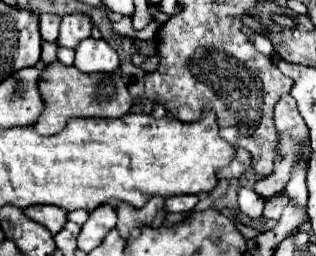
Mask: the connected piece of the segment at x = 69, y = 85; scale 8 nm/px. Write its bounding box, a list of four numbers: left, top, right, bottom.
[33,62,133,136]

